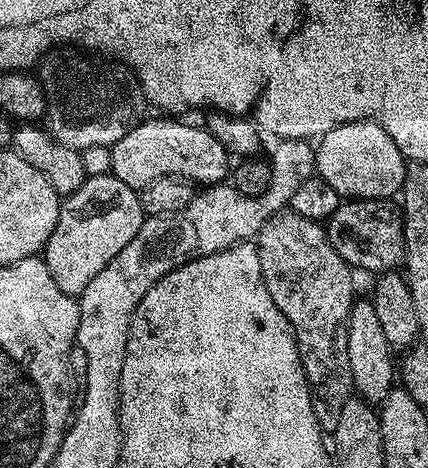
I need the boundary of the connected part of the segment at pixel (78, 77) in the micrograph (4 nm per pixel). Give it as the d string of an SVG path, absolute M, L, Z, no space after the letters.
M55 49L47 51L37 64L36 74L46 94L44 126L52 138L60 141L60 145L68 145L80 152L92 145L111 148L147 114L148 100L138 84L137 74L133 70L130 72L122 63L112 63L106 71L106 63L105 58L80 49Z

